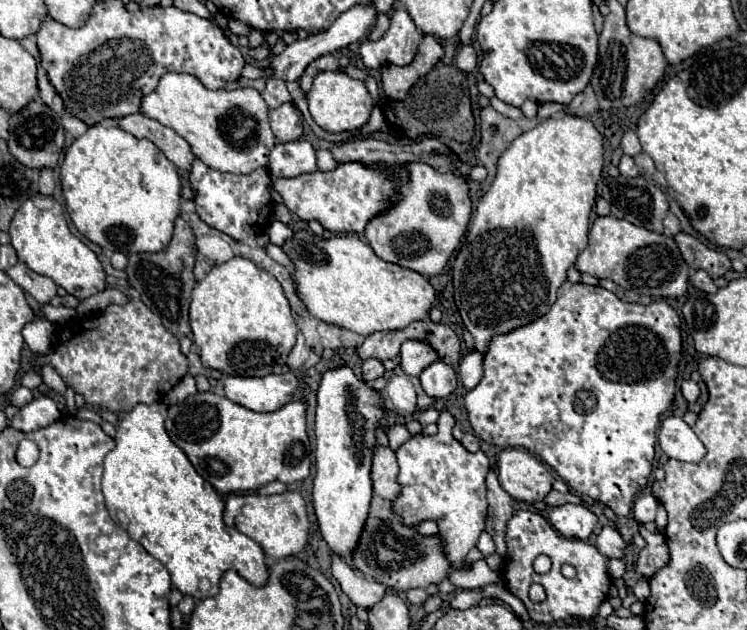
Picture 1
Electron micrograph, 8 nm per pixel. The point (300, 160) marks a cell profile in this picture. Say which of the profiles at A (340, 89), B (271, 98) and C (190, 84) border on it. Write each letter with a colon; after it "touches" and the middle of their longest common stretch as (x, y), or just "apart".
A: apart
B: apart
C: touches (269, 154)

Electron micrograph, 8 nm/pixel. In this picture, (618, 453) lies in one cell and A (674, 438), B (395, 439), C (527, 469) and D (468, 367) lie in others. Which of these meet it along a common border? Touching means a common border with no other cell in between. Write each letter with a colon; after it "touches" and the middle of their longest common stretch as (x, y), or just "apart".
A: touches (658, 427)
B: apart
C: touches (535, 455)
D: touches (482, 375)

